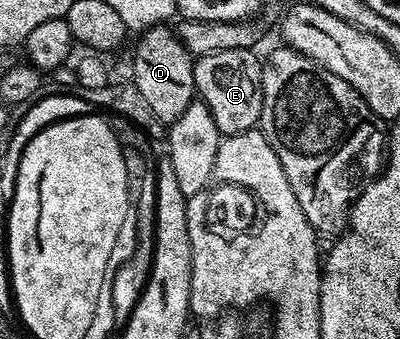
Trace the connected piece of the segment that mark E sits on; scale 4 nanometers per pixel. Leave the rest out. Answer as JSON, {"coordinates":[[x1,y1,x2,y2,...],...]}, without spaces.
{"coordinates":[[251,48,218,50,193,63,196,92,214,116,214,126,218,126,221,137,251,132,260,123,264,70,261,57,256,57,256,54]]}

